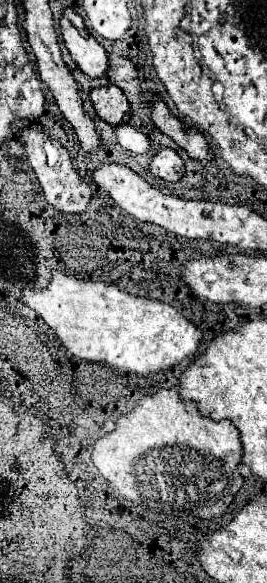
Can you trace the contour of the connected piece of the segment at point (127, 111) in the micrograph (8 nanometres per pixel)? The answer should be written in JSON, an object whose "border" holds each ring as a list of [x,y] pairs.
{"border":[[[115,85],[109,87],[99,87],[89,91],[89,99],[101,119],[105,119],[111,125],[117,123],[127,123],[131,117],[131,105],[125,99],[123,91]]]}

